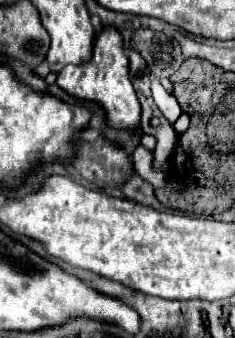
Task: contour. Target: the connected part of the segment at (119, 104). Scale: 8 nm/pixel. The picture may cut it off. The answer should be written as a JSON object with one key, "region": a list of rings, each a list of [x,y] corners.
{"region":[[[103,27],[95,35],[93,55],[91,55],[89,63],[63,67],[57,77],[57,85],[73,97],[101,103],[107,111],[109,125],[113,125],[113,127],[119,127],[119,129],[131,127],[133,129],[139,125],[141,107],[139,107],[135,89],[131,85],[131,79],[129,79],[129,59],[123,49],[123,37],[115,27]]]}

